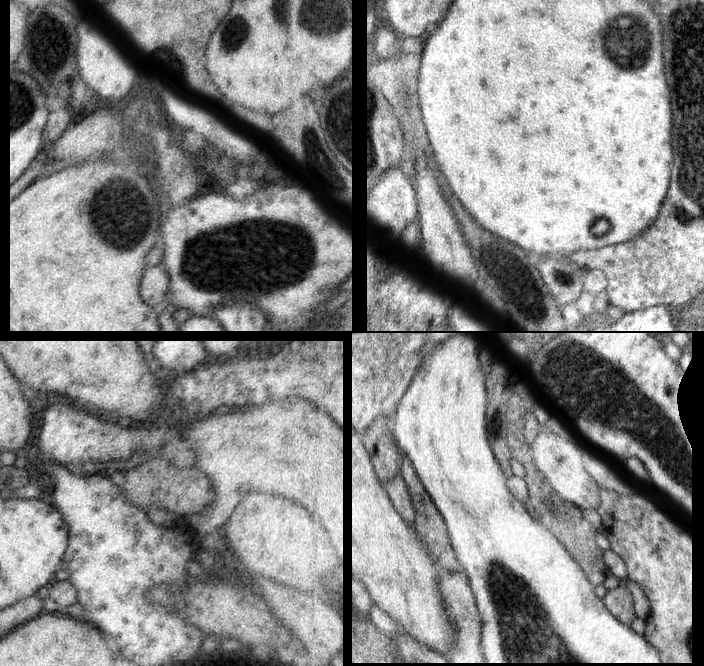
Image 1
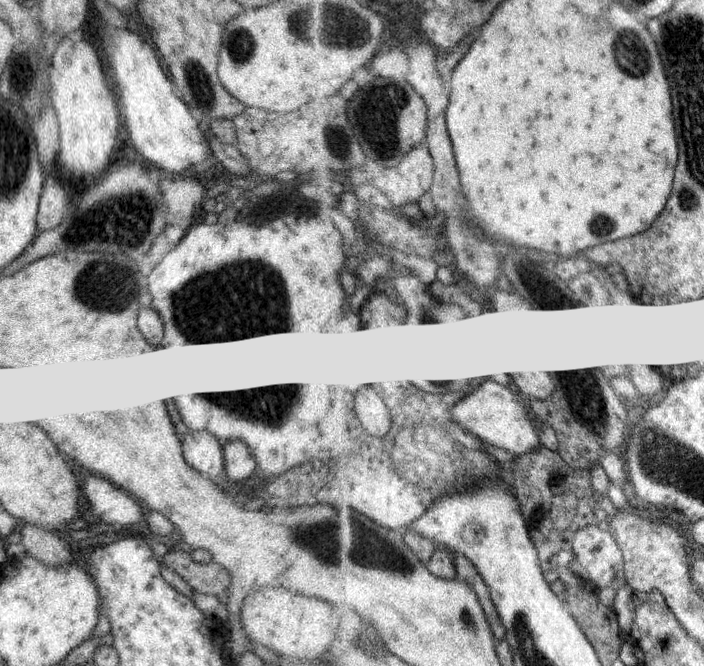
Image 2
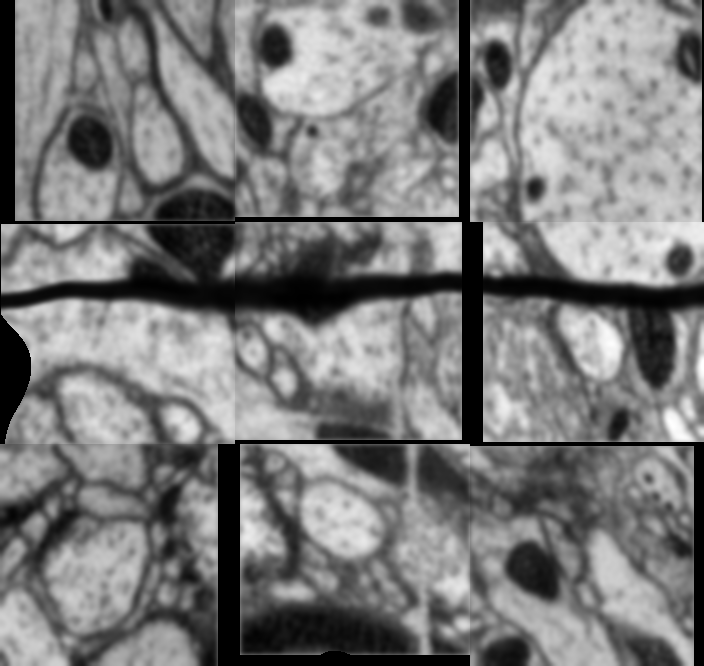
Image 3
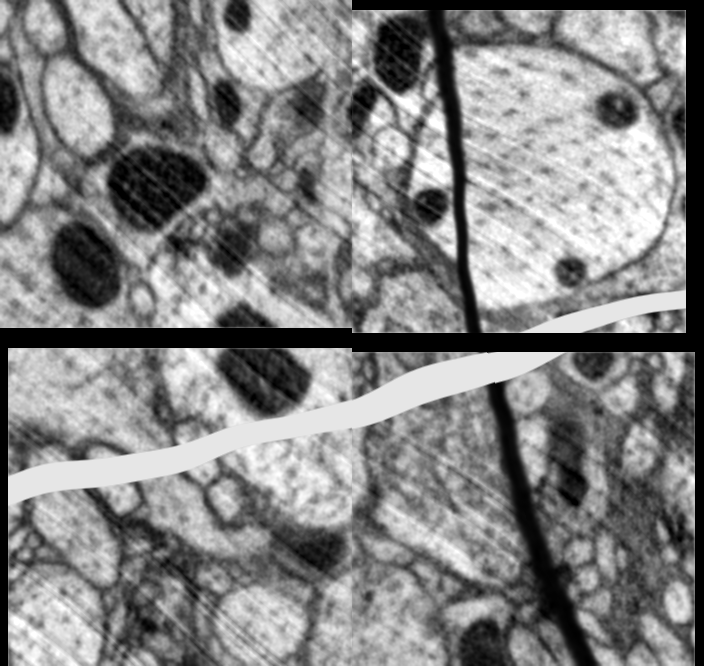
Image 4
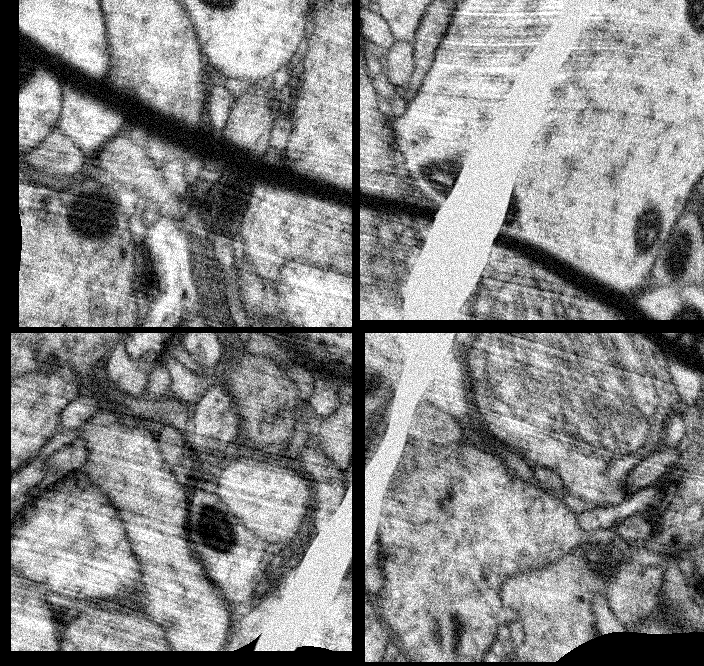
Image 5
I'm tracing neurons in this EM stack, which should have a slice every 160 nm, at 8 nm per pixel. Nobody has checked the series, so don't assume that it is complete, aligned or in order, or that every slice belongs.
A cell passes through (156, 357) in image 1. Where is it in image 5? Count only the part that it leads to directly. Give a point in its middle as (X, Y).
(204, 345)

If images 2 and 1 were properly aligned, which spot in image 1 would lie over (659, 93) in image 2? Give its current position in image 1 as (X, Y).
(651, 86)

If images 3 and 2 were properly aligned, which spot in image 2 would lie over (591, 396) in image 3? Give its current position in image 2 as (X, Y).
(524, 465)

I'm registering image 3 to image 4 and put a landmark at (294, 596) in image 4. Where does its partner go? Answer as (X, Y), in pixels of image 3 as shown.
(355, 487)

